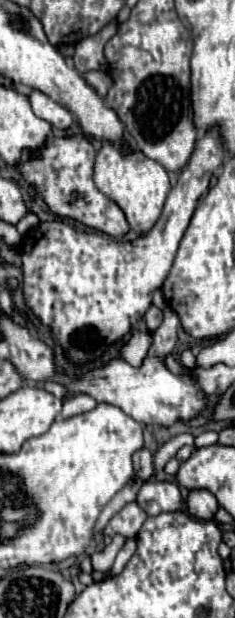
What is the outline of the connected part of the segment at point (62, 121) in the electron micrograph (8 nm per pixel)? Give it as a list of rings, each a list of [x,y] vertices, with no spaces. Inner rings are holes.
[[[32,91],[30,93],[30,103],[32,103],[34,113],[40,119],[44,119],[50,125],[54,125],[56,129],[64,129],[66,131],[74,123],[74,115],[66,107],[62,107],[60,103],[56,103],[54,99],[50,99],[48,95],[44,95],[40,91]]]

